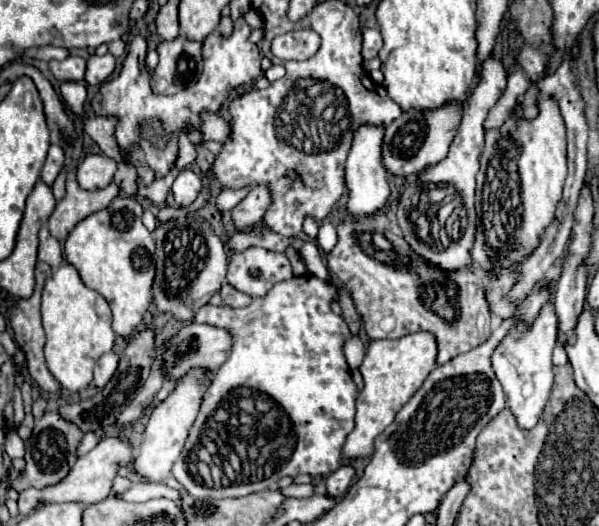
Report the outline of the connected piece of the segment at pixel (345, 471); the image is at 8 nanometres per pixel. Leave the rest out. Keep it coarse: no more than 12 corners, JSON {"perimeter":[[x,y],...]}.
{"perimeter":[[340,466],[326,480],[328,496],[342,498],[352,482],[354,466]]}

